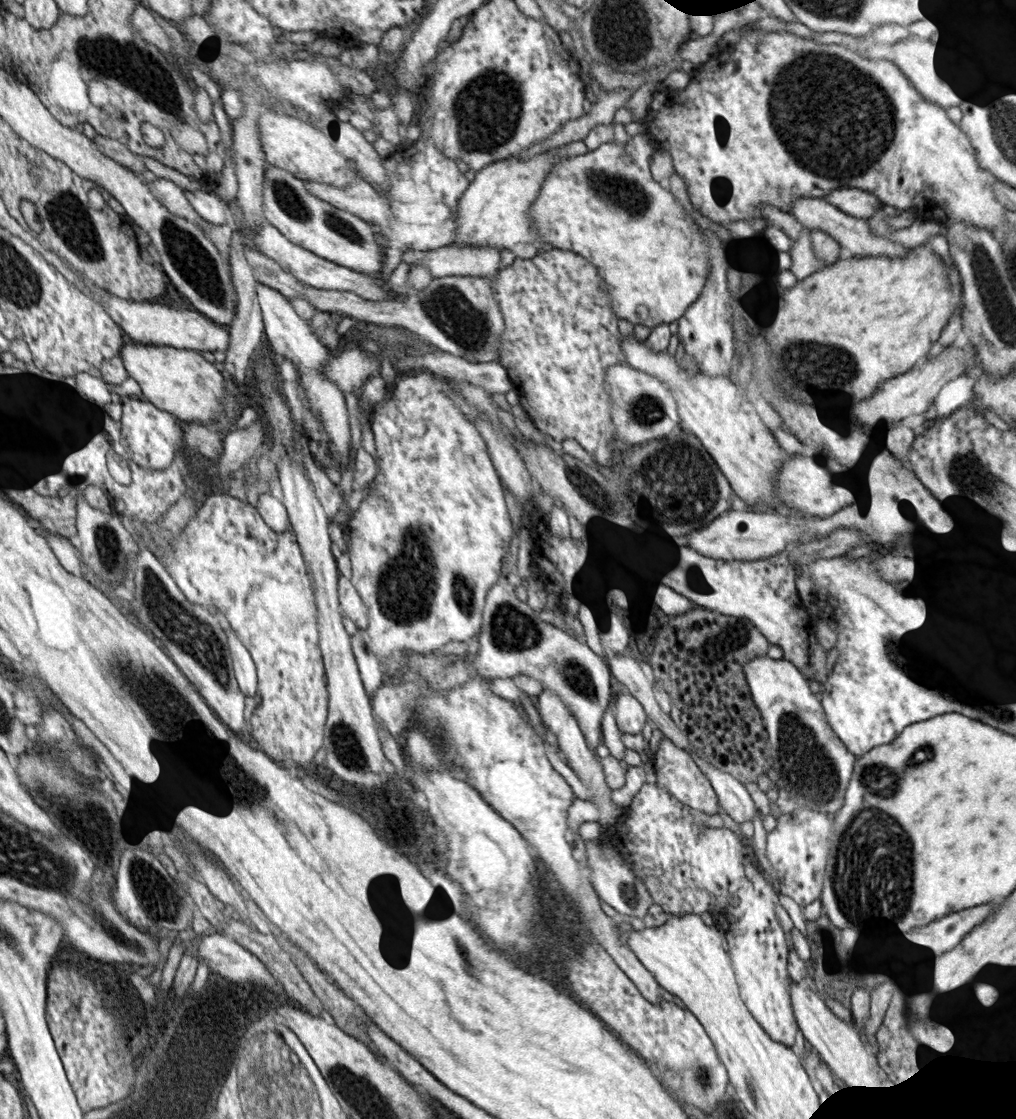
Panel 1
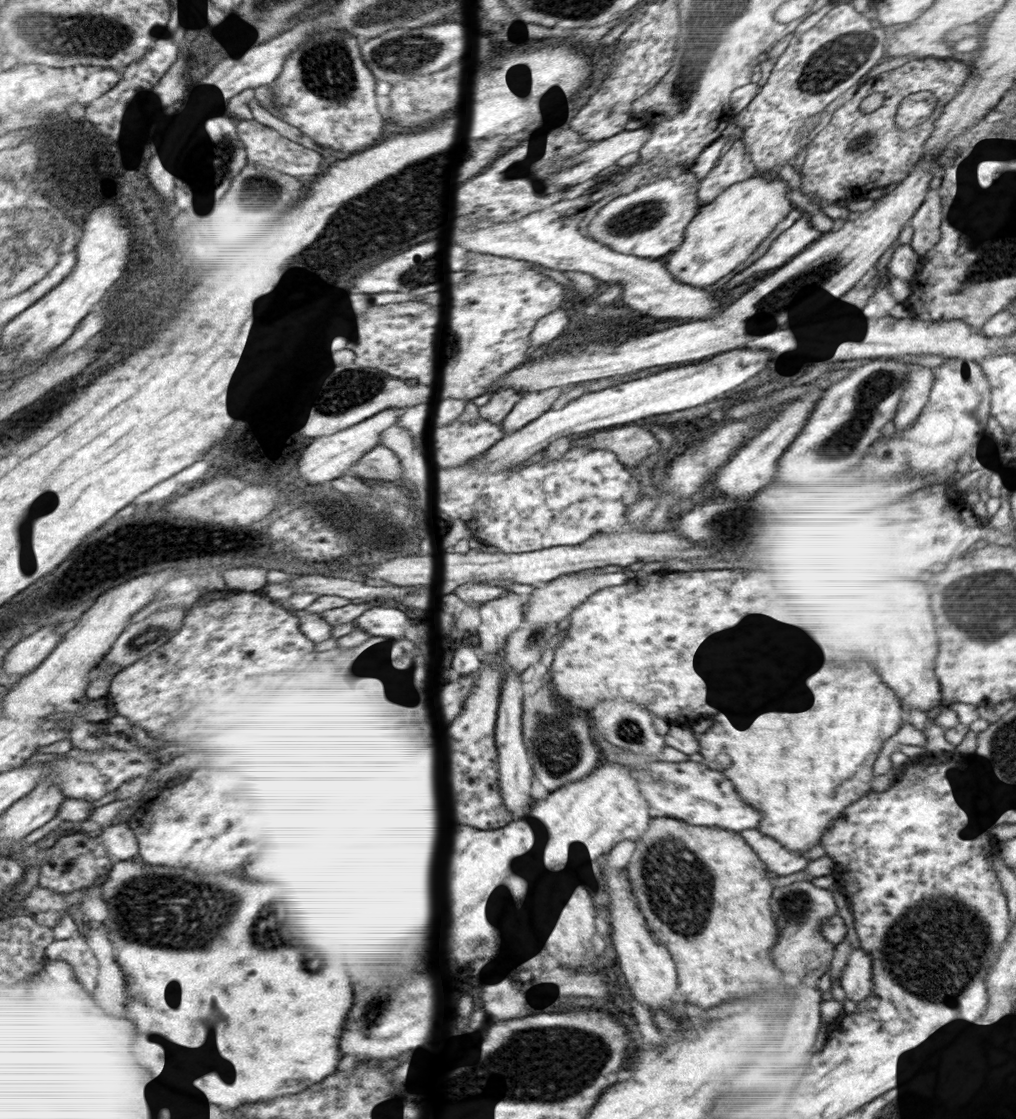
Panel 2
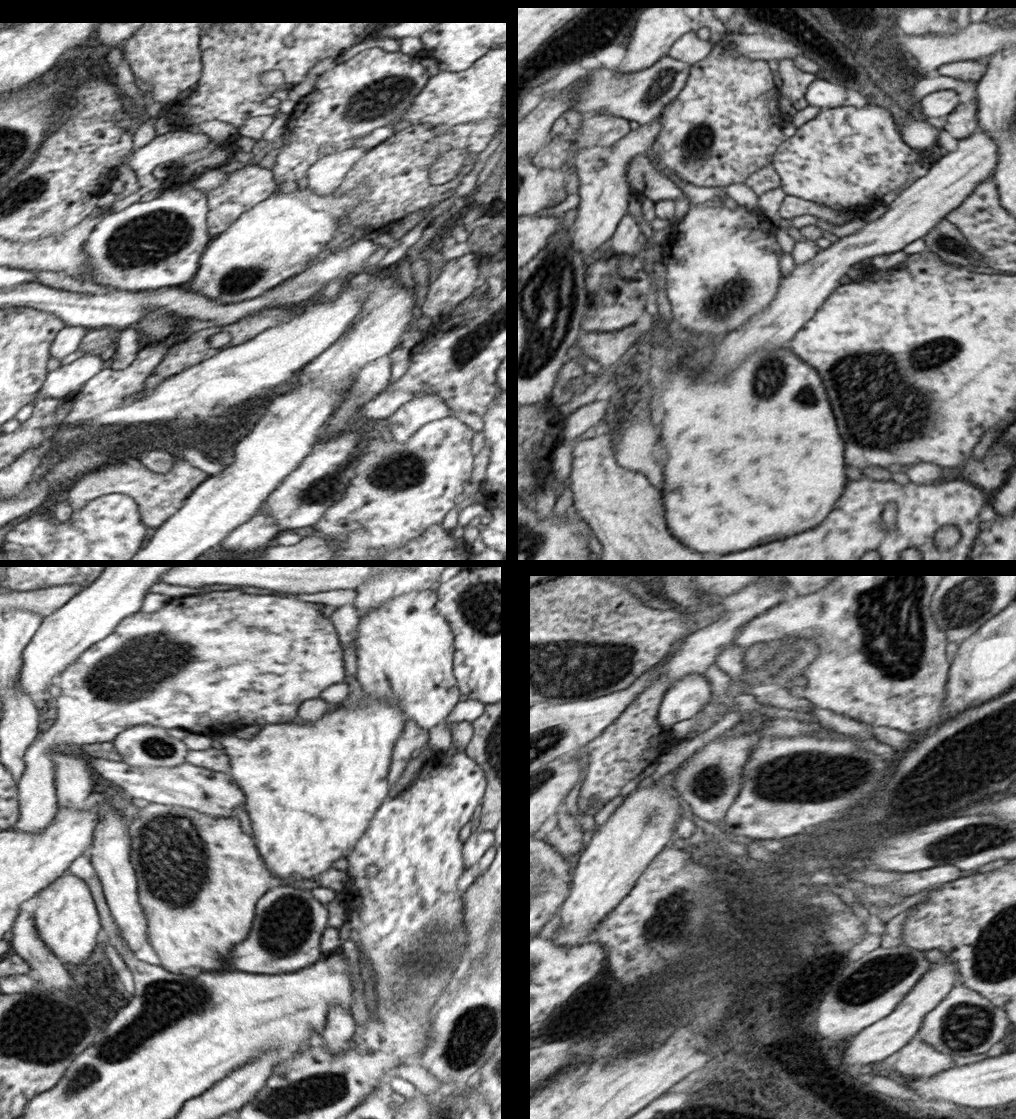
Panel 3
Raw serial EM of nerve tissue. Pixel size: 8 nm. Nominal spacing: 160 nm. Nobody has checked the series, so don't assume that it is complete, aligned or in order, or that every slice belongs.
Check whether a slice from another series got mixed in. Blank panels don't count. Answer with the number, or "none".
none

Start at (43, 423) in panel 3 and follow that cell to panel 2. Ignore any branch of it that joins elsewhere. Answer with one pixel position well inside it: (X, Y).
(496, 412)

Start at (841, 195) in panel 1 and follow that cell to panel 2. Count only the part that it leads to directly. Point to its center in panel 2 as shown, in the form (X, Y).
(857, 982)

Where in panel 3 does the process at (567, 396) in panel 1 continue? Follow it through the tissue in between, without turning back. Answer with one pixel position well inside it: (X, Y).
(186, 671)

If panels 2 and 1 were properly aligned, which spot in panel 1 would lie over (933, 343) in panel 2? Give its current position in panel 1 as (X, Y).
(259, 168)

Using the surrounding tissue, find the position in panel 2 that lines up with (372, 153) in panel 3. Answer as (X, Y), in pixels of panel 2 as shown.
(841, 108)

